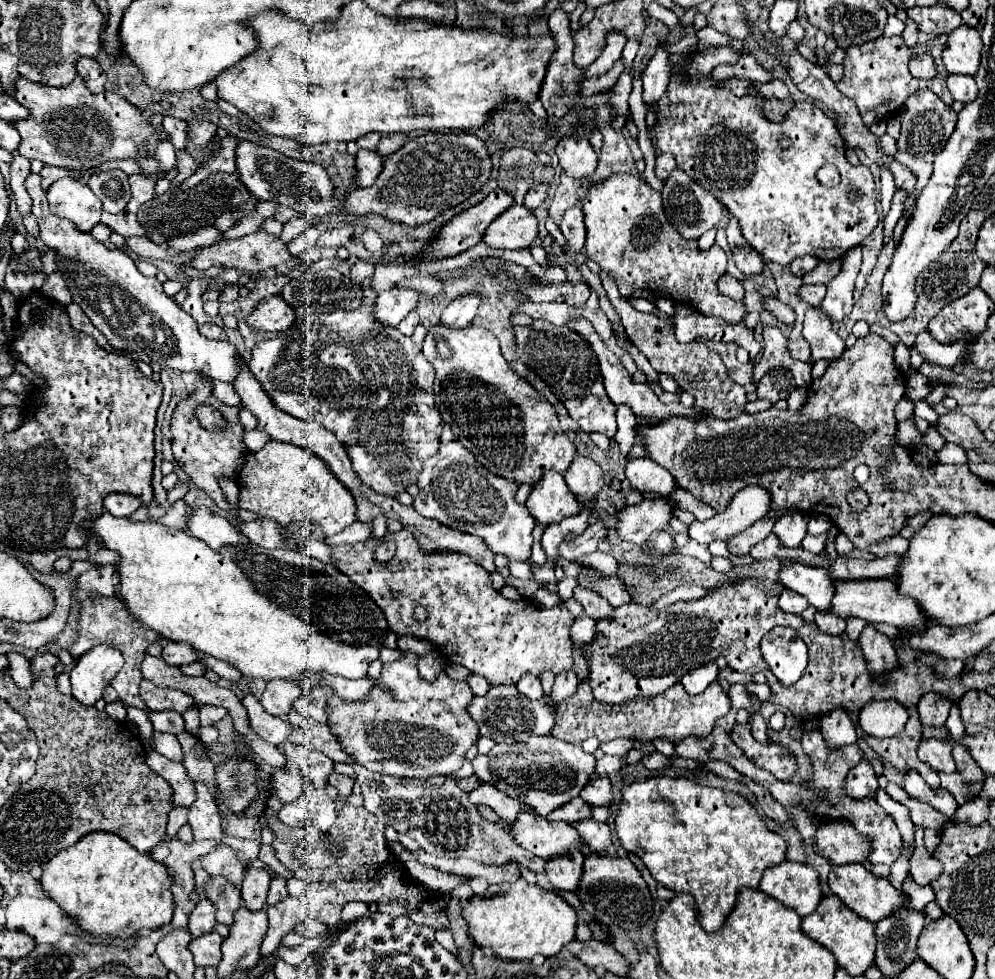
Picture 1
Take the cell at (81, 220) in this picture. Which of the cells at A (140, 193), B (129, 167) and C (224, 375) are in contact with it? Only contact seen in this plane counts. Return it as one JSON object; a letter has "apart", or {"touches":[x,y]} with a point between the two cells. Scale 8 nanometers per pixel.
{"A":"apart","B":"apart","C":{"touches":[63,218]}}

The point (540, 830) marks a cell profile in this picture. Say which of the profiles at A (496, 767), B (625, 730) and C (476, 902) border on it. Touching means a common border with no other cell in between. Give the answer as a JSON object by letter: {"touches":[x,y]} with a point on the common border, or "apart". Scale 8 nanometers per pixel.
{"A":{"touches":[538,814]},"B":"apart","C":"apart"}

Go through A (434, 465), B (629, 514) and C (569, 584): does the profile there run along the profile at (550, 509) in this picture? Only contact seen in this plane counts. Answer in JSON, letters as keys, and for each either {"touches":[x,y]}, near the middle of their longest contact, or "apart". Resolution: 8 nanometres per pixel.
{"A":{"touches":[529,513]},"B":"apart","C":"apart"}

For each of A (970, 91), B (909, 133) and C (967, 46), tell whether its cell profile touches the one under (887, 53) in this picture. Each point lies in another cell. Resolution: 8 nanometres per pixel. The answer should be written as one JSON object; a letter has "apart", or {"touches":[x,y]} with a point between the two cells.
{"A":{"touches":[948,88]},"B":{"touches":[919,91]},"C":{"touches":[942,58]}}

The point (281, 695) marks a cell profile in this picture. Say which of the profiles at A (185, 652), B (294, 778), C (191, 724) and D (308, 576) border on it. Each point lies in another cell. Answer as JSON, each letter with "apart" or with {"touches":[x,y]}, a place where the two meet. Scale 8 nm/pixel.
{"A":"apart","B":"apart","C":"apart","D":{"touches":[284,679]}}

